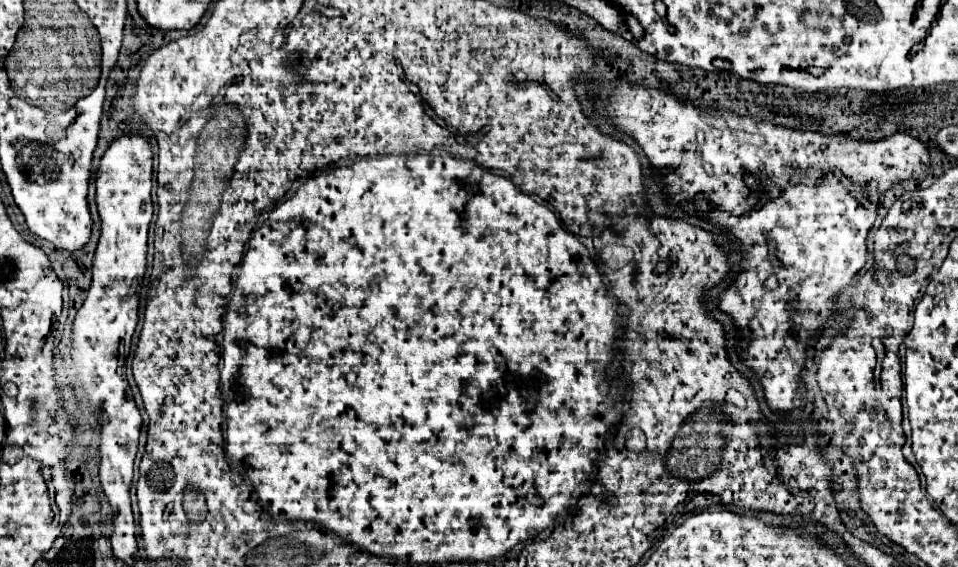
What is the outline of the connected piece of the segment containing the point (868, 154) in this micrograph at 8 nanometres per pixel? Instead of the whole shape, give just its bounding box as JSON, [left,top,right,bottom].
[604,83,930,411]

